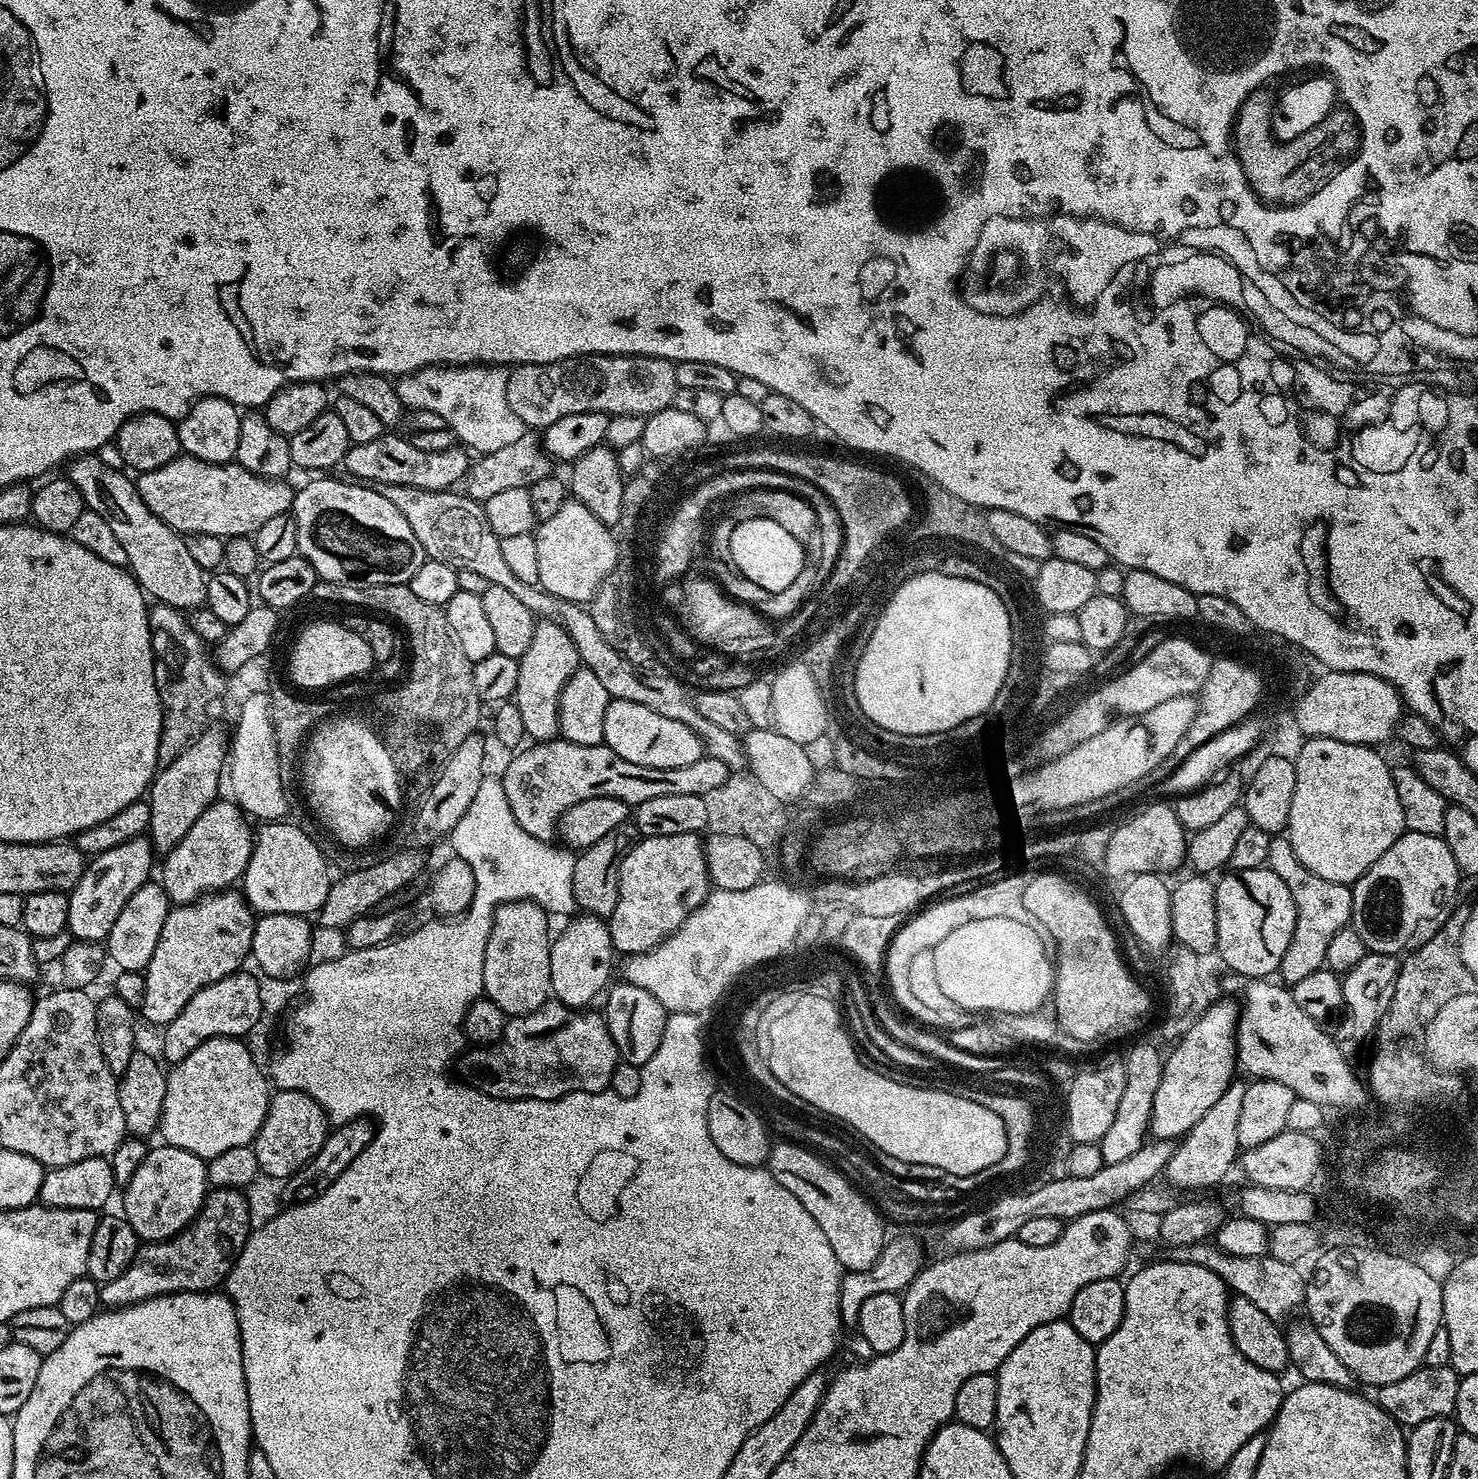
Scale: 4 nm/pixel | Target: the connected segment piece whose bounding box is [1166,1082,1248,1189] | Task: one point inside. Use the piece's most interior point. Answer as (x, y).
(1203, 1157)

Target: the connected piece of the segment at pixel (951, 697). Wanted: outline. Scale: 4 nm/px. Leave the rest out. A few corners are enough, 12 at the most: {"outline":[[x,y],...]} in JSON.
{"outline":[[992,588],[900,592],[857,701],[902,735],[982,714],[1011,664]]}

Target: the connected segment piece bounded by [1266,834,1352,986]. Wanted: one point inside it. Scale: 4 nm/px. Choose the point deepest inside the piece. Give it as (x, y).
(1322, 908)

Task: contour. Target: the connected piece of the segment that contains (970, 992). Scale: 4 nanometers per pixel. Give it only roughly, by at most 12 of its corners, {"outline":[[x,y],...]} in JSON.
{"outline":[[982,918],[932,949],[972,1014],[1030,1013],[1053,964],[1032,924]]}

